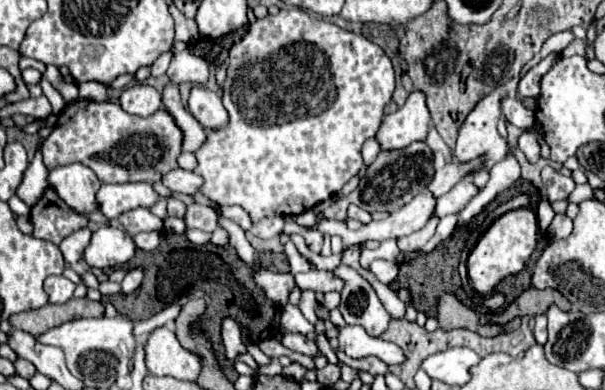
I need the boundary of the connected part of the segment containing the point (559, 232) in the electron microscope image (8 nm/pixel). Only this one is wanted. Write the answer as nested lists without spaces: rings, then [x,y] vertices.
[[[555,215],[555,219],[551,221],[551,225],[547,229],[549,237],[555,239],[555,241],[569,237],[571,231],[573,231],[573,221],[567,215]]]

